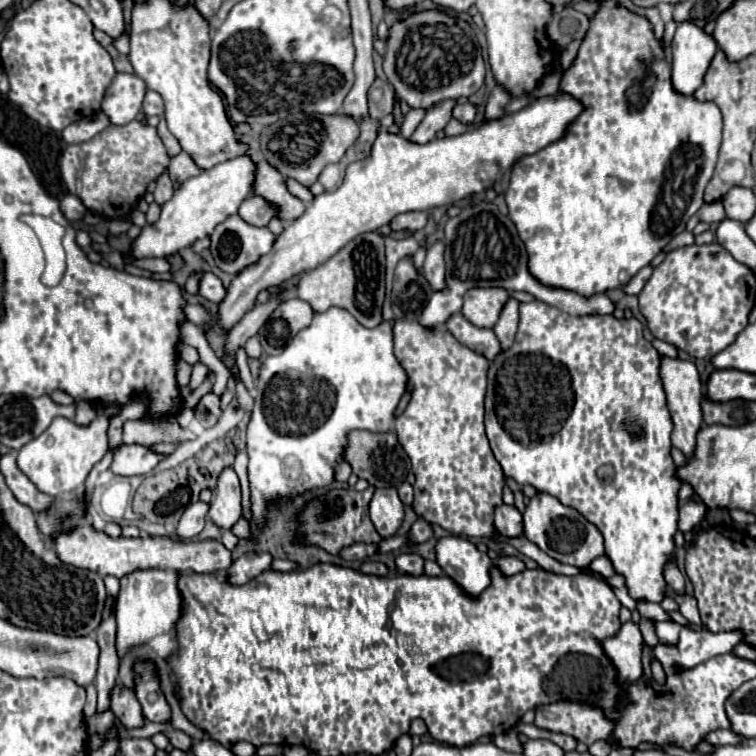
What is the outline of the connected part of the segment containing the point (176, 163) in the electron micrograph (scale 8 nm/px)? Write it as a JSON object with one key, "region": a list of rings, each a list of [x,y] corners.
{"region":[[[180,152],[178,156],[174,156],[170,160],[168,172],[170,172],[172,182],[184,182],[184,180],[188,180],[192,176],[198,176],[200,168],[194,164],[194,160],[186,152]]]}

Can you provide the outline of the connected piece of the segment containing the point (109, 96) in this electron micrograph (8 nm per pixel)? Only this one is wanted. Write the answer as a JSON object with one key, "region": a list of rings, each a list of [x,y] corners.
{"region":[[[116,74],[104,94],[102,110],[112,124],[128,124],[142,110],[146,84],[136,74]]]}

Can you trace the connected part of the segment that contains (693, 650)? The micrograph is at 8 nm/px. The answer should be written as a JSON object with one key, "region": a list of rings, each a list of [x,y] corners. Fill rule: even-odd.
{"region":[[[682,628],[678,642],[678,654],[680,654],[678,666],[692,668],[708,658],[732,652],[734,646],[742,644],[742,640],[744,640],[742,630],[722,630],[714,634],[708,630]]]}

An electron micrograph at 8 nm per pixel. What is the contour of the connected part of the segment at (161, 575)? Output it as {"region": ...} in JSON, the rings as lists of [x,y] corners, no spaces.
{"region":[[[134,570],[134,574],[126,574],[120,578],[120,592],[118,592],[118,602],[116,602],[116,624],[118,624],[116,648],[118,648],[118,654],[124,654],[126,648],[142,644],[142,642],[150,642],[150,638],[176,628],[176,624],[182,616],[182,592],[178,590],[180,576],[182,576],[182,572],[178,572],[178,570]]]}

